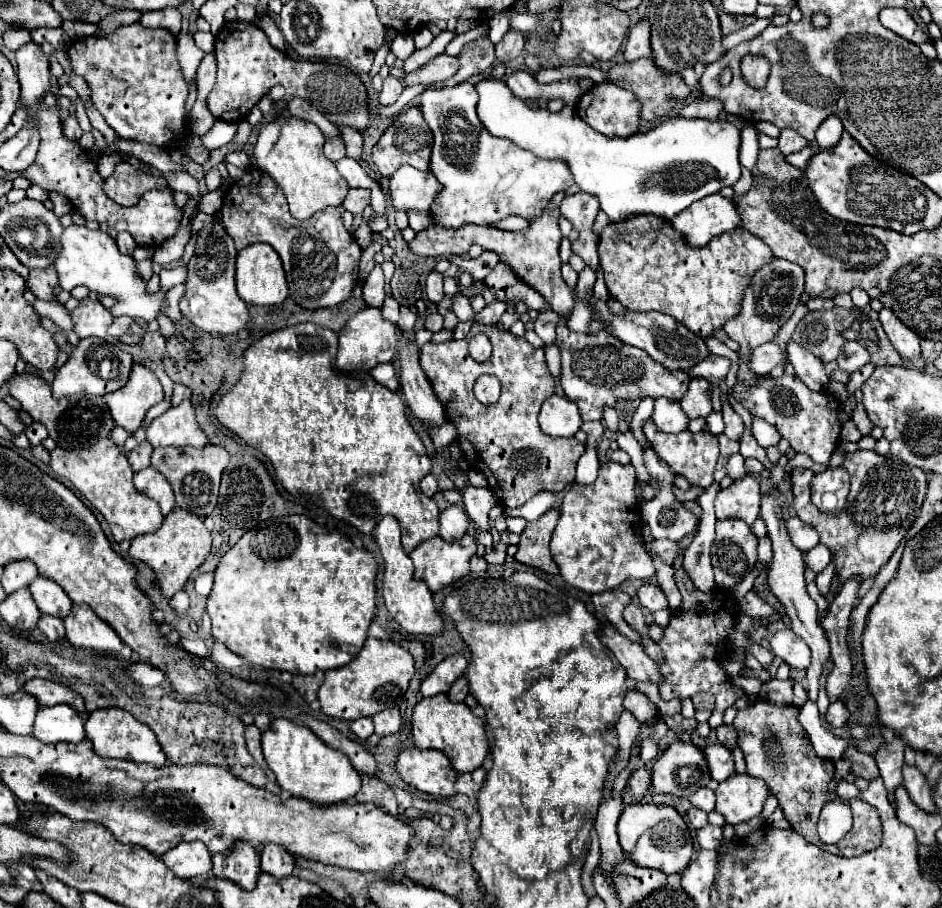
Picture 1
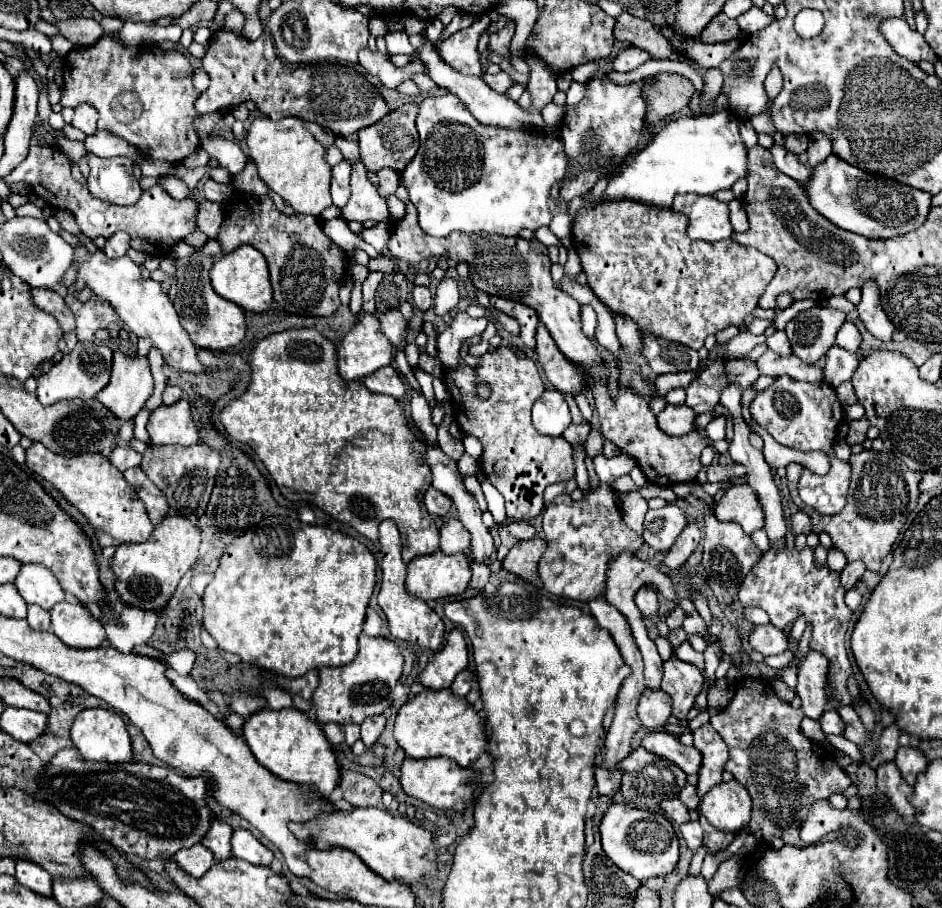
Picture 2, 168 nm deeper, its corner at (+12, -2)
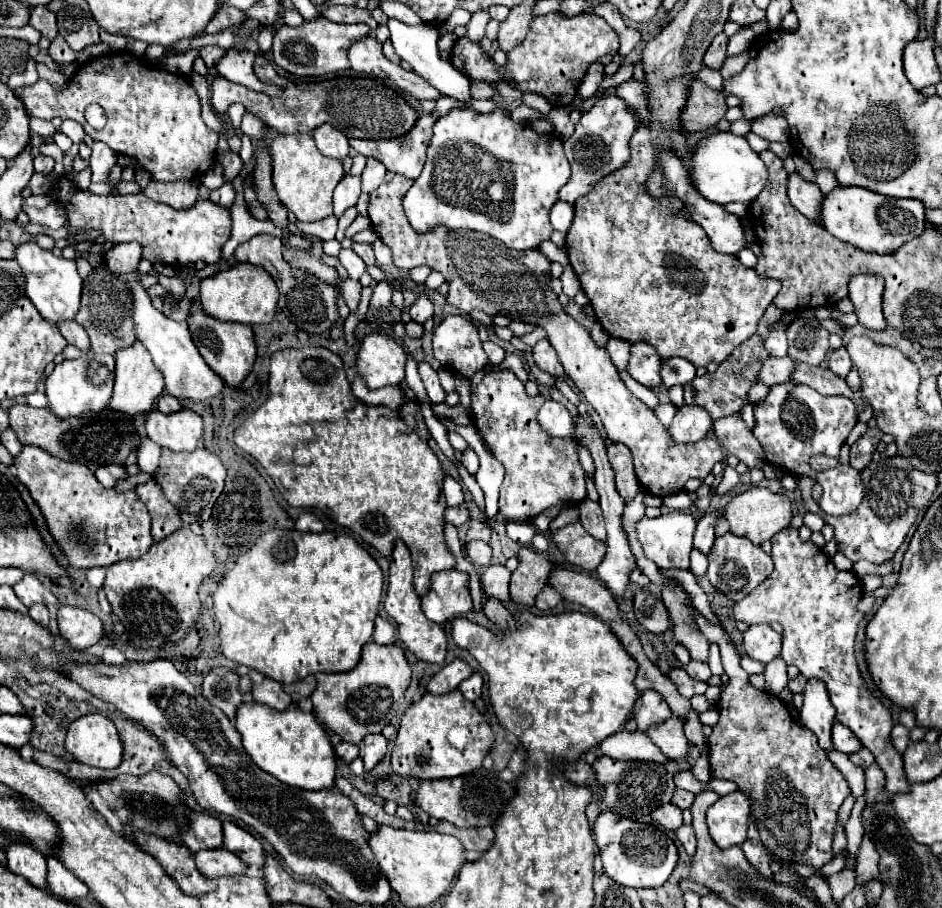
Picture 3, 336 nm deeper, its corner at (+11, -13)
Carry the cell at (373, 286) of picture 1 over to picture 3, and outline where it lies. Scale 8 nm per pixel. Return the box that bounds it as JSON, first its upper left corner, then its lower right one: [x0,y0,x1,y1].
[369,281,393,309]

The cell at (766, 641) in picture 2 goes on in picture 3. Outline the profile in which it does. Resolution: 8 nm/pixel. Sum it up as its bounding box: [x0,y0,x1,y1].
[743,625,781,663]

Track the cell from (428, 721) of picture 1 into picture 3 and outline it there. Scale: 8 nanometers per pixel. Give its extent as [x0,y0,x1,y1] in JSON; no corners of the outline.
[391,689,495,779]

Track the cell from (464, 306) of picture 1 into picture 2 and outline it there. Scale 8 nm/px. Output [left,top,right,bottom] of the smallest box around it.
[436,312,488,370]

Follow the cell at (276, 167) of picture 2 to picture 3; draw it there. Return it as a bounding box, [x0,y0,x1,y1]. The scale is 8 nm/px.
[269,135,345,221]

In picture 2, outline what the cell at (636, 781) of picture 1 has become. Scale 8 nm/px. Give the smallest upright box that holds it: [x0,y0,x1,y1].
[594,766,620,796]

